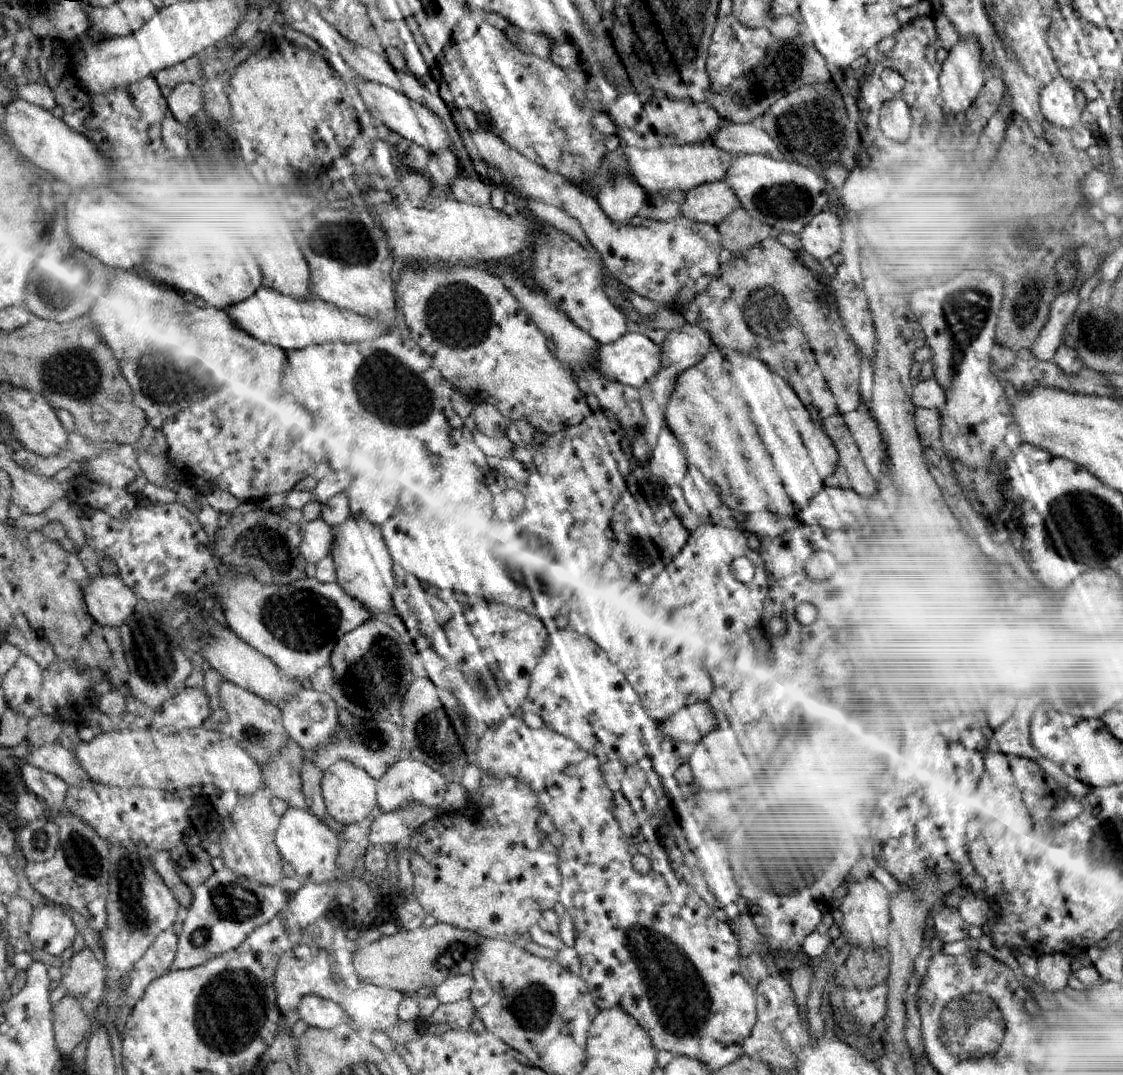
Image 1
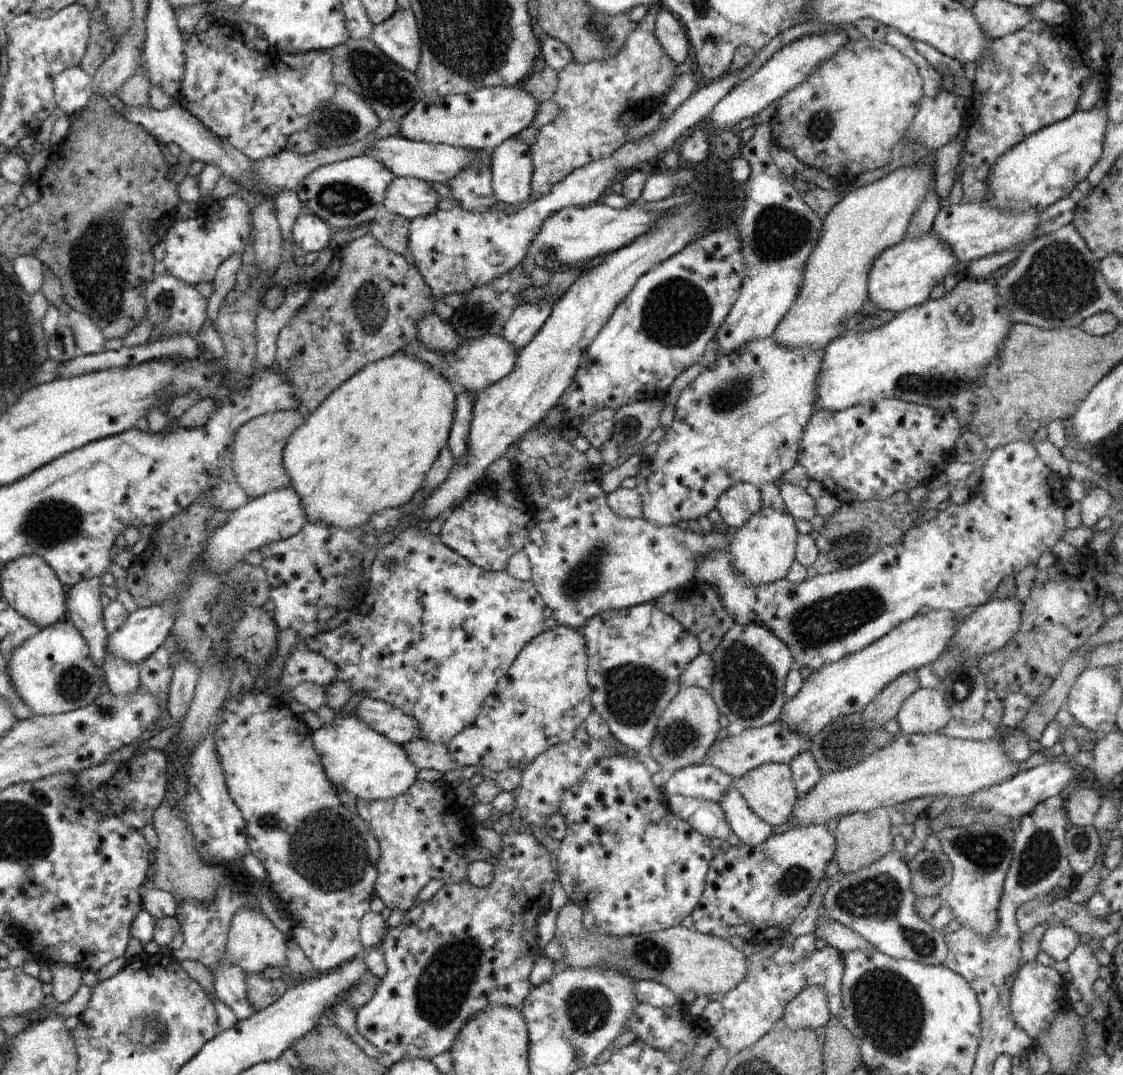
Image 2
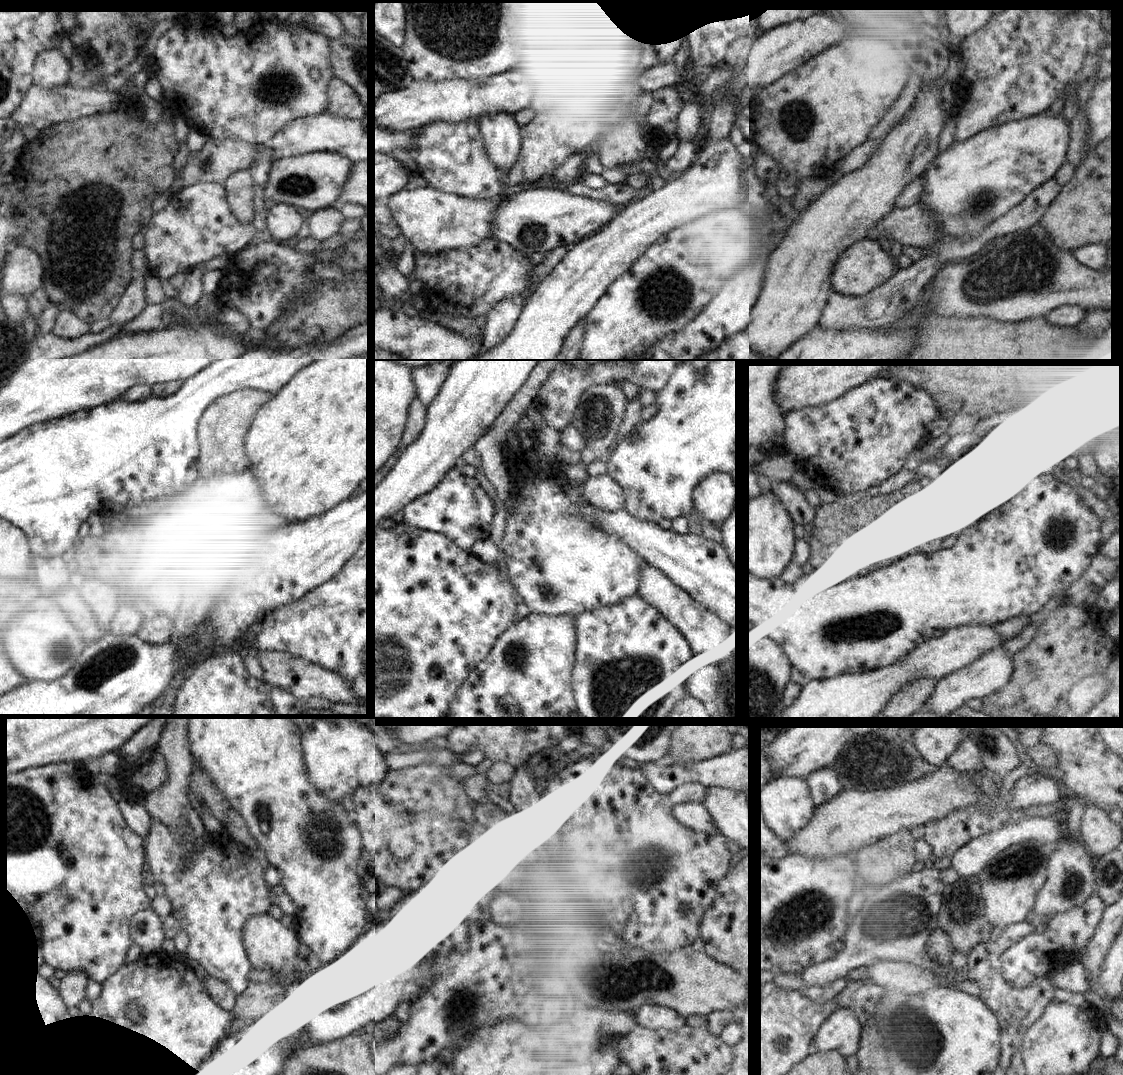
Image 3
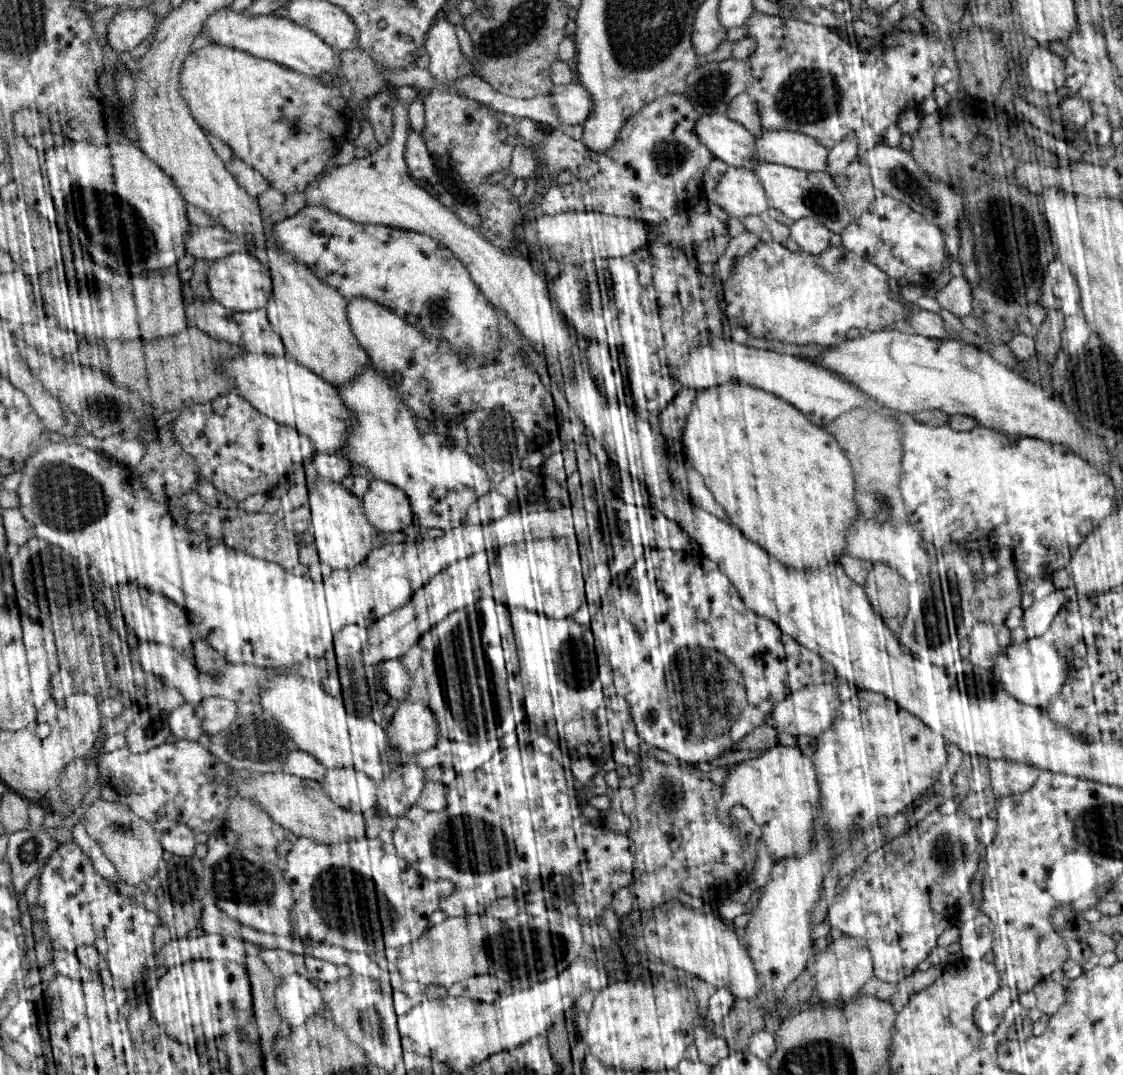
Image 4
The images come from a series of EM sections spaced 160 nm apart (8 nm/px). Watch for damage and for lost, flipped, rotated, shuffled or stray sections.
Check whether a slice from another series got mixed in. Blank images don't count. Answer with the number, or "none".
none

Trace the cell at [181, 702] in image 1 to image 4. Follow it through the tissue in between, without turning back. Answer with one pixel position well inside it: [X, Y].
[214, 715]

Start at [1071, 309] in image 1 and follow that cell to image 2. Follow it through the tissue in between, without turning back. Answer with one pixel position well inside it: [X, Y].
[91, 341]

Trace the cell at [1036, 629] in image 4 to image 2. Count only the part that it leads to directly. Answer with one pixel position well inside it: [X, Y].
[123, 677]

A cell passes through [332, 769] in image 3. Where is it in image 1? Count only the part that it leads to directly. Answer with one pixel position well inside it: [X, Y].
[752, 715]

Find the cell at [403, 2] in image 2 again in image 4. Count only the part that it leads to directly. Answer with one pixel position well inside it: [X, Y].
[707, 33]

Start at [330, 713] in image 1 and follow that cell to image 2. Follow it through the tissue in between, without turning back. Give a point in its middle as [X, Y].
[736, 755]

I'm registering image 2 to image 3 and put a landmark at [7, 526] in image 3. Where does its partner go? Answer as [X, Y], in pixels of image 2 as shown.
[36, 556]

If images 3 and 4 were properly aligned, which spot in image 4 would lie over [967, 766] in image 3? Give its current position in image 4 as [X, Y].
[179, 739]

